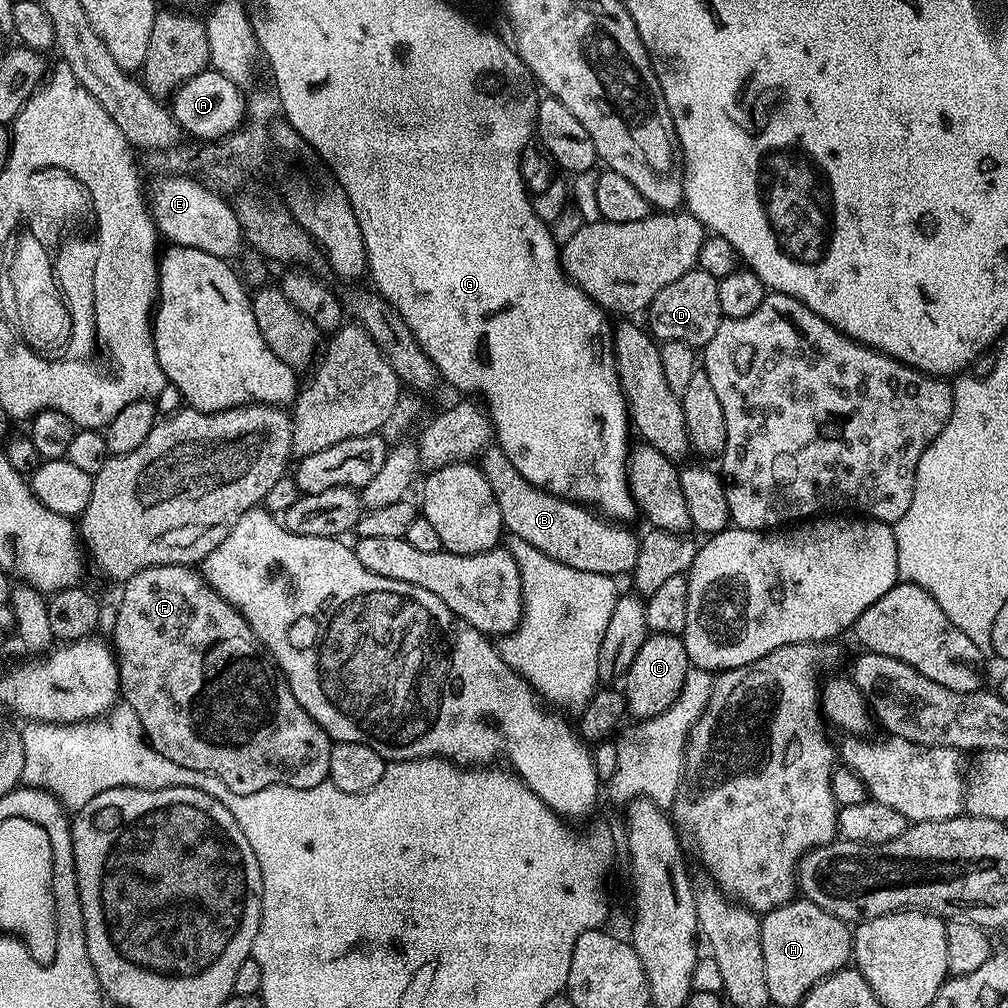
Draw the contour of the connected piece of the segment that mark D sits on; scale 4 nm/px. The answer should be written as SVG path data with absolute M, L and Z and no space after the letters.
M691 268L686 274L682 274L682 278L670 282L666 290L658 290L654 302L646 309L647 331L660 342L686 342L697 350L703 349L710 342L710 338L714 338L714 330L718 330L722 319L718 306L719 285L719 280L715 280L702 269Z

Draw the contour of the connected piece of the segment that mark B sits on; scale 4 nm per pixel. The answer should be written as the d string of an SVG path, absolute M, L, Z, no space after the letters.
M498 446L485 448L478 466L494 490L508 536L530 542L530 546L534 546L534 550L542 550L546 558L554 558L554 562L562 562L562 566L574 566L574 570L606 574L613 578L633 571L638 561L641 537L632 533L627 523L613 522L591 507L577 504L574 500L563 500L544 488L526 482L526 478L514 470L514 462L510 462Z

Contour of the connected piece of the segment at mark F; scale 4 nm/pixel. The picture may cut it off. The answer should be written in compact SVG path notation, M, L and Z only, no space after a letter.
M163 564L138 570L129 580L123 581L120 592L120 605L116 608L116 621L112 624L112 640L110 644L118 653L120 666L120 696L123 703L128 704L134 714L138 714L138 722L142 722L144 738L149 746L158 750L162 758L170 758L170 762L178 762L178 766L186 766L186 770L202 770L206 774L214 774L214 778L222 778L226 786L234 794L254 794L258 790L266 790L266 786L281 784L295 788L313 788L328 780L330 770L330 752L333 741L328 735L302 710L298 698L290 690L275 664L262 651L256 635L244 621L244 616L234 605L226 602L204 581L199 571L186 564Z

